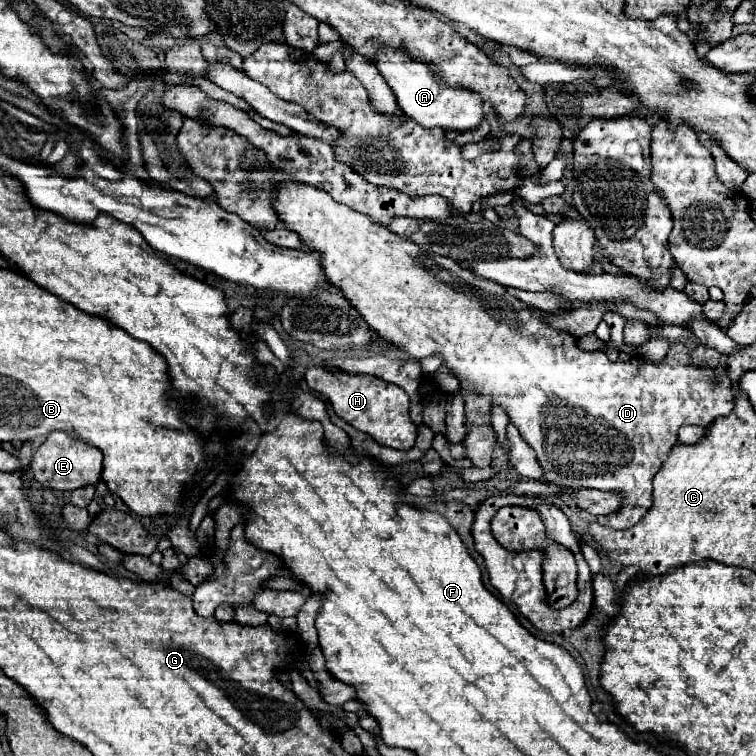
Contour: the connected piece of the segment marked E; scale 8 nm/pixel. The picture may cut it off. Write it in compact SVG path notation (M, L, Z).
M65 431L49 433L47 439L41 443L41 447L35 451L31 461L35 479L57 491L75 491L85 485L97 485L101 481L101 467L103 467L101 449L89 443L71 439Z

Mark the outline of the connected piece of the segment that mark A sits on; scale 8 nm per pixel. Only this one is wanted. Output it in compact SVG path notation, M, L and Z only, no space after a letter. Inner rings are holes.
M385 49L377 55L375 63L381 75L387 79L387 83L395 91L399 107L405 111L409 119L417 121L419 125L427 129L433 129L433 127L455 129L463 133L463 131L473 131L483 123L485 115L483 115L481 99L471 91L445 85L423 61L411 59L407 53L401 53L401 51Z

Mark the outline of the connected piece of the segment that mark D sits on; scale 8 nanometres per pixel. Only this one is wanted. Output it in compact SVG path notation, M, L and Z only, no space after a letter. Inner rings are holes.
M277 171L275 181L279 185L279 191L275 193L273 199L275 199L275 209L279 209L279 215L281 215L279 219L285 223L287 229L299 233L299 237L305 243L305 249L315 249L315 251L319 251L323 255L323 269L327 271L327 279L331 279L331 283L335 283L343 291L343 295L363 315L367 325L385 343L395 345L409 359L421 361L421 359L427 359L427 357L439 357L443 361L443 365L449 367L451 373L459 379L459 383L461 383L459 393L465 399L467 431L469 431L469 427L479 427L479 425L485 427L487 425L487 407L499 405L509 415L509 421L519 429L521 437L527 441L527 445L537 453L537 461L539 461L539 465L545 471L543 481L555 483L559 487L591 487L591 489L599 489L599 491L615 491L615 493L621 495L619 511L613 513L613 519L597 519L599 525L605 525L605 527L611 527L611 529L627 529L627 527L635 525L643 517L643 513L647 513L647 507L651 507L651 481L653 481L655 473L659 471L659 467L667 461L669 453L673 451L673 447L677 443L679 427L681 425L711 425L717 417L727 417L733 411L733 405L735 405L733 399L735 397L731 395L731 380L721 366L721 355L717 351L711 351L709 347L703 347L703 345L699 345L695 349L687 349L683 343L673 343L669 353L667 353L667 357L665 357L665 361L661 365L651 365L651 363L647 363L643 359L637 359L637 361L633 359L629 363L621 363L621 361L611 363L607 359L605 351L599 351L599 349L597 351L583 351L583 349L579 349L577 339L571 333L553 329L547 323L547 315L549 313L545 313L545 311L541 311L537 307L531 307L531 305L519 301L517 297L509 295L507 289L503 289L503 285L473 275L473 271L469 271L467 267L461 267L457 261L451 261L447 257L431 255L431 253L421 251L419 247L415 247L415 243L409 243L409 239L403 239L403 237L395 235L395 233L387 231L383 225L373 223L367 215L357 213L351 207L337 203L327 191L321 191L321 189L315 189L315 187L309 187L309 185L301 185L295 179L291 179L289 175L285 175L283 171ZM691 357L693 359L703 359L703 363L708 363L707 371L697 371L694 368L687 367L687 359L691 359ZM713 373L717 373L719 381L722 382L714 387L711 383L711 375Z

